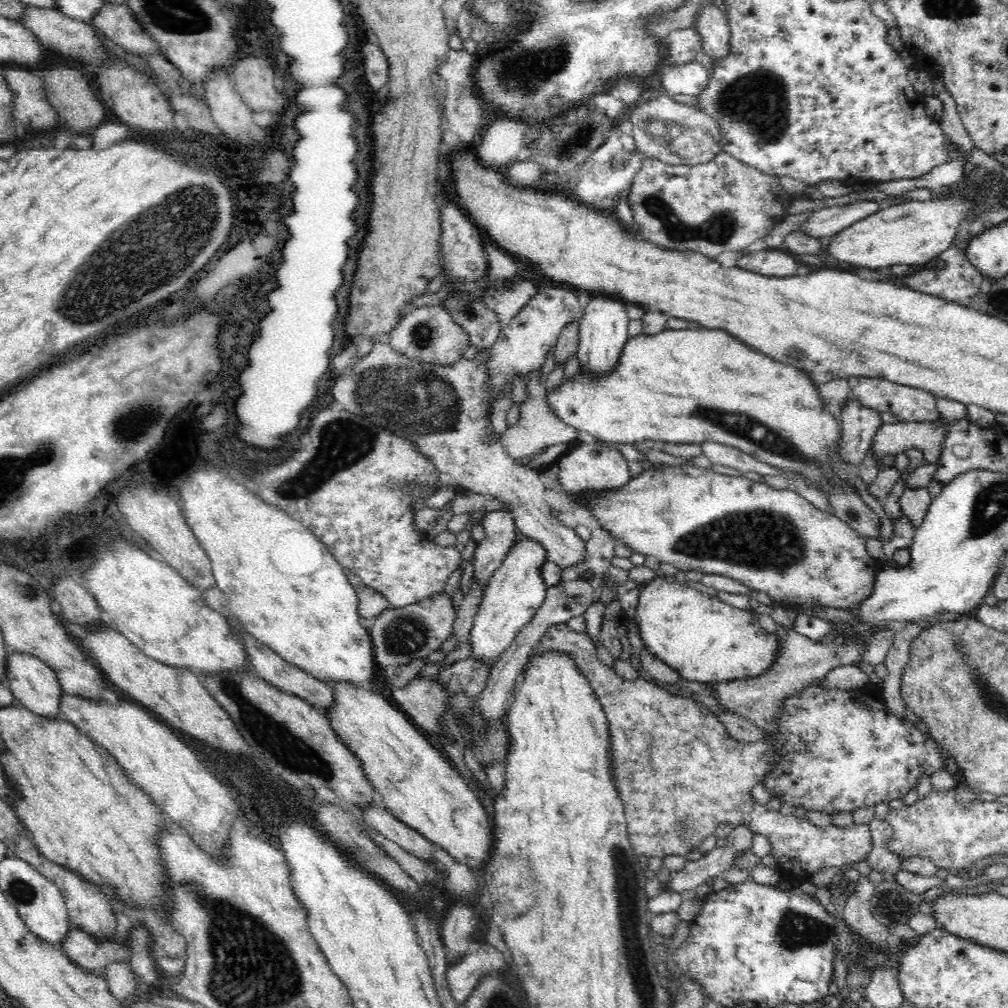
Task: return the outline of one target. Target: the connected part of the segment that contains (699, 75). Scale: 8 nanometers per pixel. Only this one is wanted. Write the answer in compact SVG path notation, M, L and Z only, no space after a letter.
M694 60L684 66L675 66L662 76L661 92L670 94L686 94L686 96L699 95L708 84L710 72L702 63Z

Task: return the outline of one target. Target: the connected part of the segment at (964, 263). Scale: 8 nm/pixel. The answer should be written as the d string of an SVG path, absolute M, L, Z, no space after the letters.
M956 244L945 250L942 258L945 260L945 266L942 269L913 271L905 277L898 278L897 282L914 291L928 293L929 295L940 297L945 301L952 301L953 303L958 303L978 311L977 300L979 298L975 298L975 296L980 292L980 288L984 284L982 273L969 260L965 249L956 247Z

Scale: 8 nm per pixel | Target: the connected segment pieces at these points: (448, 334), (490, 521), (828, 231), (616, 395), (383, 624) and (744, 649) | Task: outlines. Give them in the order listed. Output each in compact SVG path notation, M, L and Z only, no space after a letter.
M424 305L420 309L404 313L389 332L387 341L406 357L436 365L453 365L470 344L469 334L440 305Z
M496 510L496 512L484 511L483 513L485 517L482 522L484 530L486 531L486 538L478 544L473 556L473 578L479 582L479 586L484 586L481 588L482 590L484 590L486 584L490 582L492 574L500 568L504 556L508 554L519 536L512 511Z
M860 200L844 206L822 208L812 212L798 229L814 238L831 237L844 228L864 220L866 216L876 214L880 208L876 200Z
M664 329L662 332L655 335L646 335L644 333L638 336L629 336L626 341L622 352L620 353L620 360L618 364L607 373L603 375L592 375L588 369L579 367L577 374L572 379L564 379L560 386L554 391L547 391L548 402L550 402L550 410L556 413L556 416L560 417L560 420L564 424L568 424L568 427L580 431L580 434L584 435L586 439L599 440L604 443L628 443L642 442L644 440L662 441L670 443L698 443L714 442L718 444L724 444L726 446L732 446L744 451L764 462L770 464L775 468L780 468L784 472L794 472L800 474L805 481L809 484L818 485L820 492L827 494L831 491L831 484L842 484L844 487L850 487L854 489L848 482L842 480L833 472L832 464L837 460L841 463L846 463L842 459L842 455L837 452L840 448L840 442L842 442L842 424L837 422L836 418L825 410L824 402L817 391L817 385L809 379L809 376L804 374L804 371L798 370L798 368L792 368L787 364L782 364L778 360L772 360L760 352L754 352L752 348L744 346L742 342L738 340L732 340L730 334L722 332L722 329Z
M445 592L402 608L383 610L373 622L374 626L368 628L377 668L390 671L392 667L410 664L416 658L425 659L431 652L436 652L450 638L456 617L452 599Z
M656 576L655 579L644 584L640 589L634 618L637 622L637 628L645 648L647 648L654 656L660 657L662 662L665 662L668 666L677 670L681 674L682 678L687 681L718 685L727 681L742 680L742 678L756 678L759 674L766 672L767 668L770 668L770 665L775 659L777 653L777 636L775 633L768 634L764 629L762 629L762 626L758 623L758 618L755 613L750 610L728 605L727 603L720 601L717 596L710 596L708 594L704 595L702 592L689 587L688 584L680 584L677 581L674 581L673 583L667 582L664 579L664 576Z

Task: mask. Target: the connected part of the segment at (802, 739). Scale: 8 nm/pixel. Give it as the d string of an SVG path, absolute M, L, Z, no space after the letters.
M816 683L790 696L782 704L776 723L776 734L766 737L778 743L782 758L762 784L771 792L772 800L779 797L783 804L789 804L792 808L801 806L808 811L826 812L830 816L839 810L852 814L862 806L875 806L876 803L904 798L911 788L916 788L919 776L931 776L938 769L946 770L944 757L950 758L933 738L924 737L906 717L902 720L889 714L882 690L870 686L830 691Z

